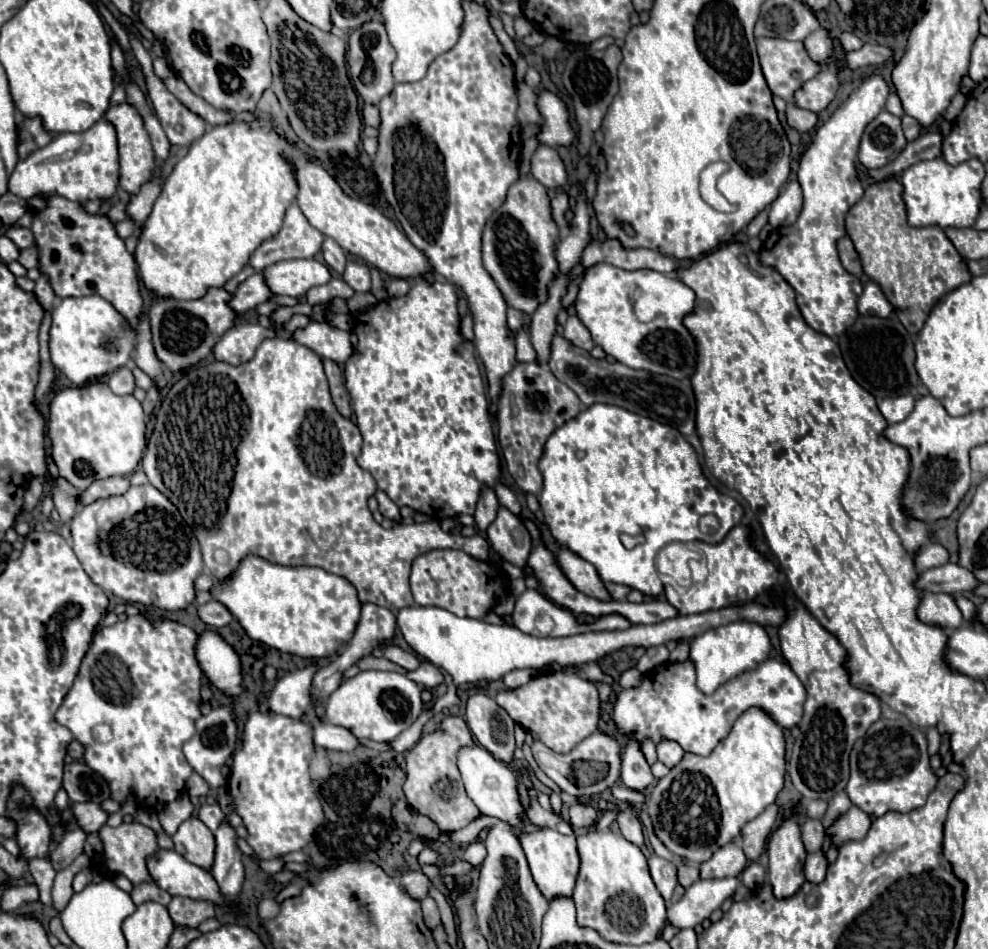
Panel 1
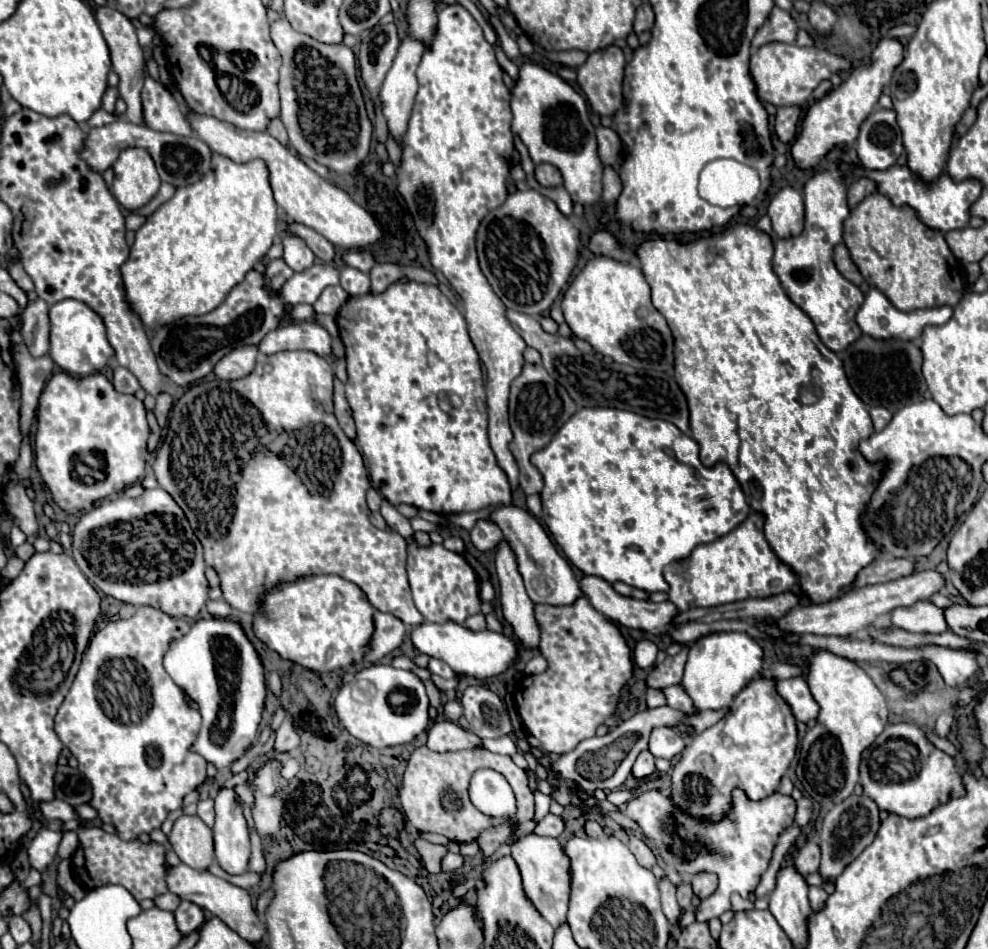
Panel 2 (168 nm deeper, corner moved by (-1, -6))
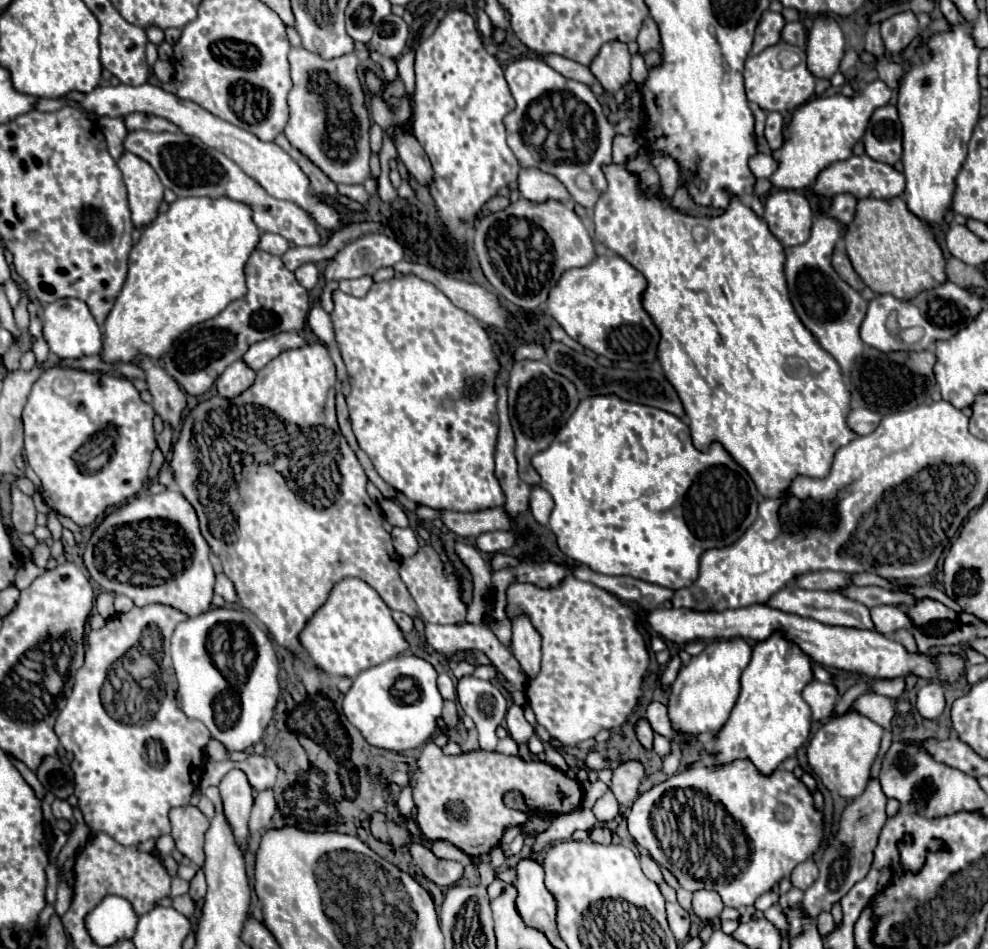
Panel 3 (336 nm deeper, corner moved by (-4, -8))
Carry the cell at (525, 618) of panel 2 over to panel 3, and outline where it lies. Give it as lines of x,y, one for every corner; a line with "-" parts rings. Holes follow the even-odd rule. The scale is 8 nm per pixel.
526,617
512,619
512,653
530,679
540,673
540,635

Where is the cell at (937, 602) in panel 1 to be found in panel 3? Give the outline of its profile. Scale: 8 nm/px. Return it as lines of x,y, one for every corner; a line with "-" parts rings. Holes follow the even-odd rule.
878,605
870,609
870,617
874,623
874,629
882,635
890,635
898,629
910,629
910,619
906,615
906,609
900,609
896,605

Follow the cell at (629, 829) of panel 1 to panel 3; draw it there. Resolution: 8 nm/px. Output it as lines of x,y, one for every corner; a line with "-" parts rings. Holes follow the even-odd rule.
642,853
642,857
640,857
640,863
642,863
642,871
644,871
644,875
650,879
650,881
654,881
654,883
662,883
664,879
662,879
662,871
660,871
660,865
650,857
650,855
646,855
646,853

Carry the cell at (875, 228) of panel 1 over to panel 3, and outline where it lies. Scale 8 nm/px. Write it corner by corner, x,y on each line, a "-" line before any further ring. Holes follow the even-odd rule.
902,197
858,199
856,217
844,235
852,267
874,293
890,293
898,299
914,297
946,281
944,257
928,225
914,217

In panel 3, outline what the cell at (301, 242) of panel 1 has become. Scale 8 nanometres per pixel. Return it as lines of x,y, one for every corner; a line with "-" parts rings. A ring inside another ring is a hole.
304,263
302,267
296,269
296,279
298,279
298,283
302,287
306,287
310,291
310,289
316,287
316,283
320,279
320,271
318,271
318,267
314,263

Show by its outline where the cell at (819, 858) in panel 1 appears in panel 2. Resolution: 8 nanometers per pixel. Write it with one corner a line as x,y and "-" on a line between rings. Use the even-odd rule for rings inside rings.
815,885
809,887
809,901
811,901
811,907
815,911
825,905
825,899
827,899
827,893
825,893
823,887
815,887

